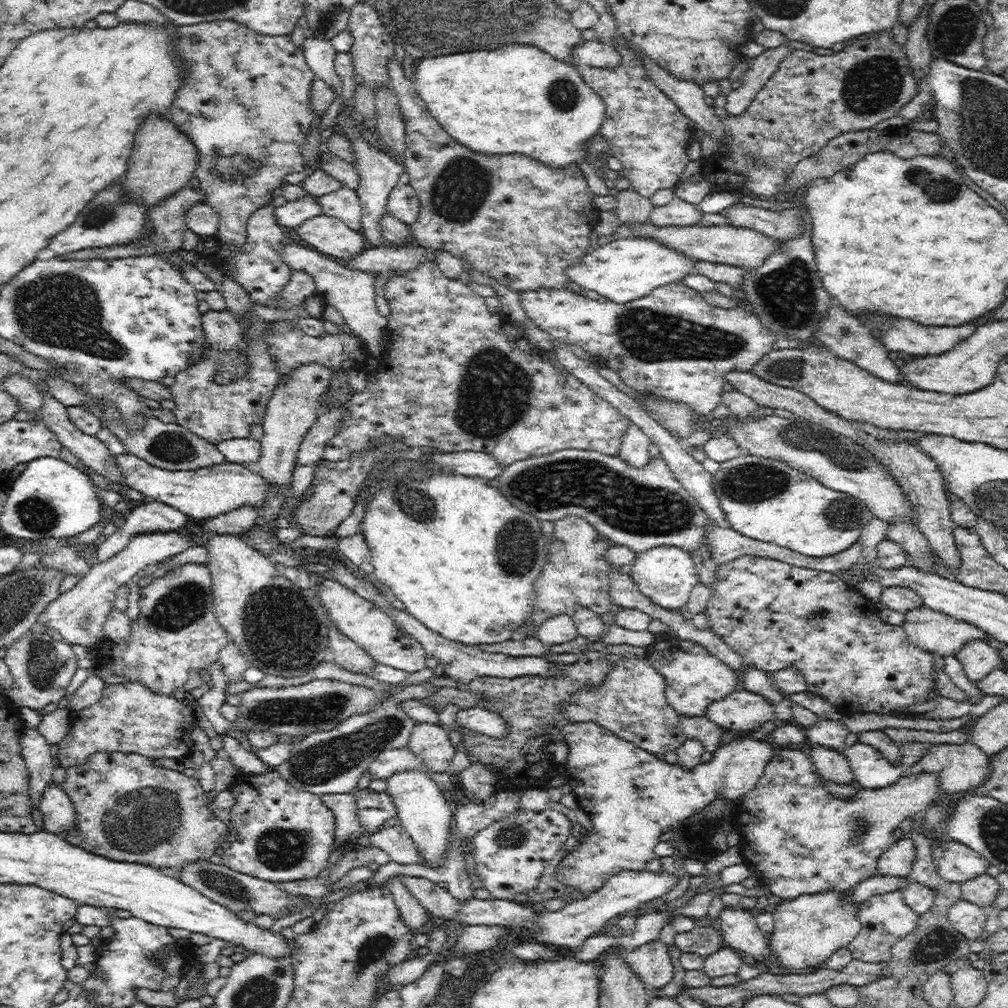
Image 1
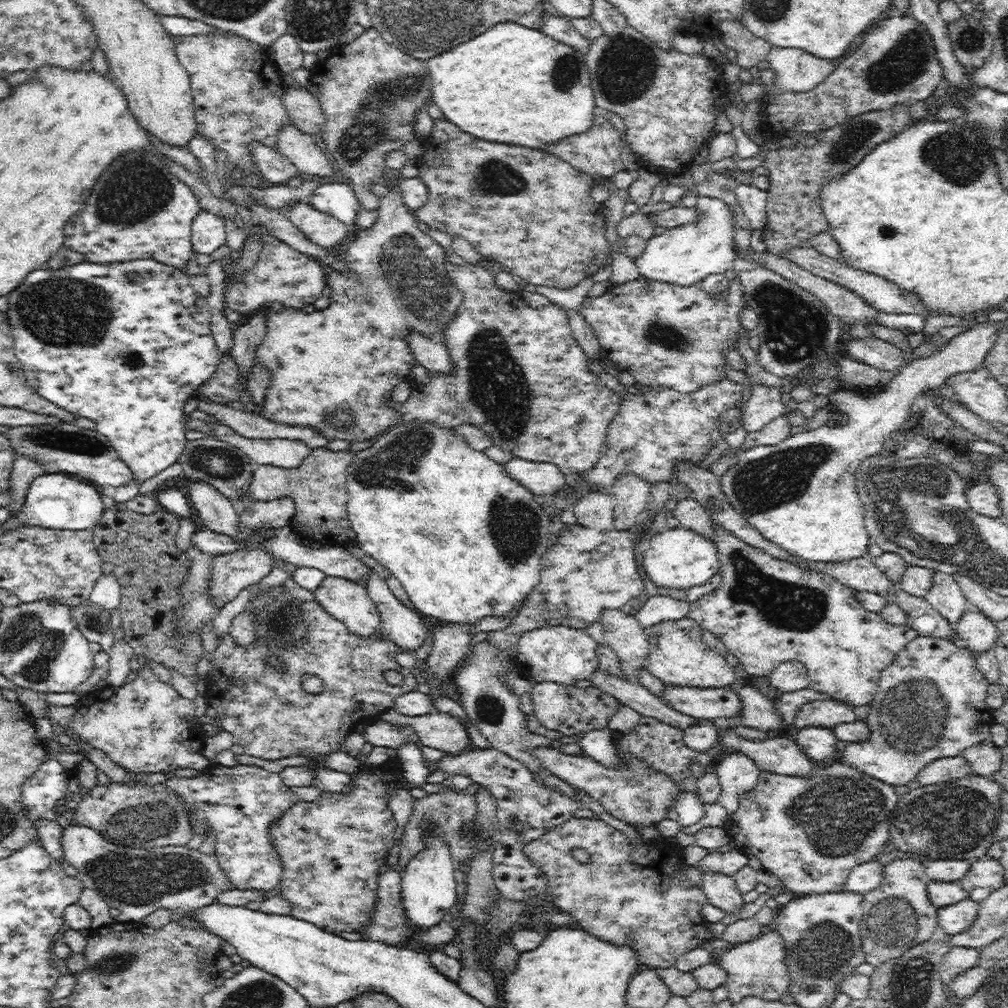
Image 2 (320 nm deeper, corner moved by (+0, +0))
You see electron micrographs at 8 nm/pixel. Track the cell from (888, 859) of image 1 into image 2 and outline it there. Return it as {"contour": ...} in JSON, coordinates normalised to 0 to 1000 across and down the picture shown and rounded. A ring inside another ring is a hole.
{"contour":[[[871,851],[857,857],[850,857],[843,865],[837,884],[851,886],[855,889],[873,880],[876,873],[876,861],[878,859]]]}

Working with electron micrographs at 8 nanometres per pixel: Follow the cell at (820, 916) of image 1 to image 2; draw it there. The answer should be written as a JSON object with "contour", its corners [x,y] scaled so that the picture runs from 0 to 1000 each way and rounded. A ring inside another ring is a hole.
{"contour":[[[758,923],[752,932],[732,936],[725,942],[718,943],[713,957],[721,964],[721,990],[728,996],[732,996],[741,988],[773,992],[776,986],[783,984],[785,970],[780,957],[780,938],[778,929],[770,923]]]}

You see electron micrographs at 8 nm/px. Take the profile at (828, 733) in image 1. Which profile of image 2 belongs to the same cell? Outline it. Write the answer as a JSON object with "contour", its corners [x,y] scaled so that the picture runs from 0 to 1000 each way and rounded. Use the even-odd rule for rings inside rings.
{"contour":[[[829,693],[804,695],[797,698],[789,708],[787,719],[796,721],[817,721],[825,723],[833,717],[842,717],[850,713],[843,697]]]}

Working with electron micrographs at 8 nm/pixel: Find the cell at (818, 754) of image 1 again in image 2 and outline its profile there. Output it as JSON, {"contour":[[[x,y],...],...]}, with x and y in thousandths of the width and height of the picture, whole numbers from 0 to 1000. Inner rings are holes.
{"contour":[[[796,721],[788,733],[792,740],[810,757],[818,757],[830,746],[828,726],[817,721]]]}

